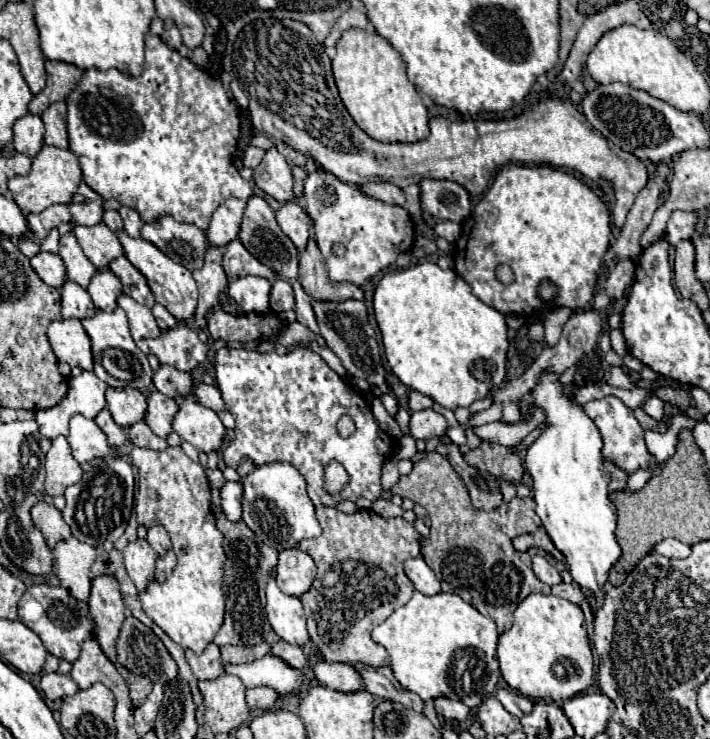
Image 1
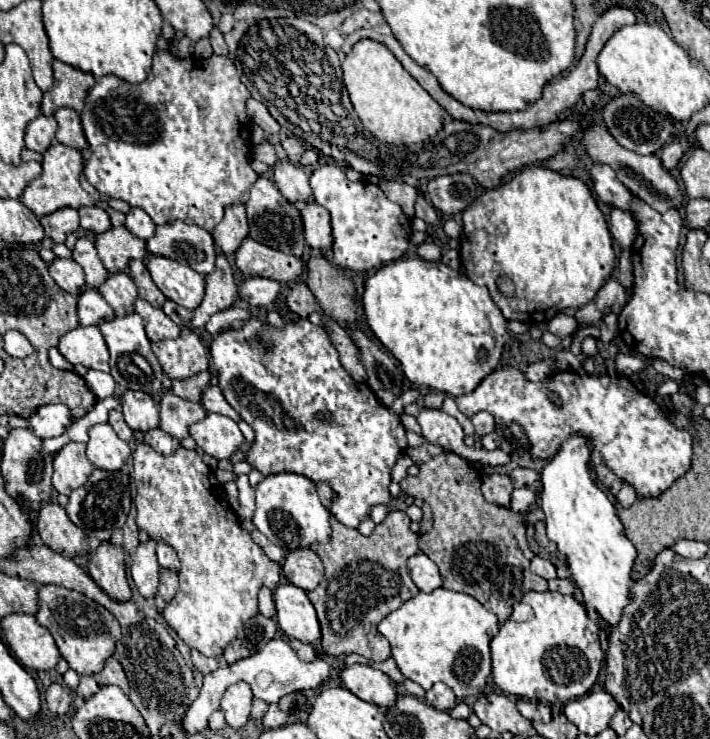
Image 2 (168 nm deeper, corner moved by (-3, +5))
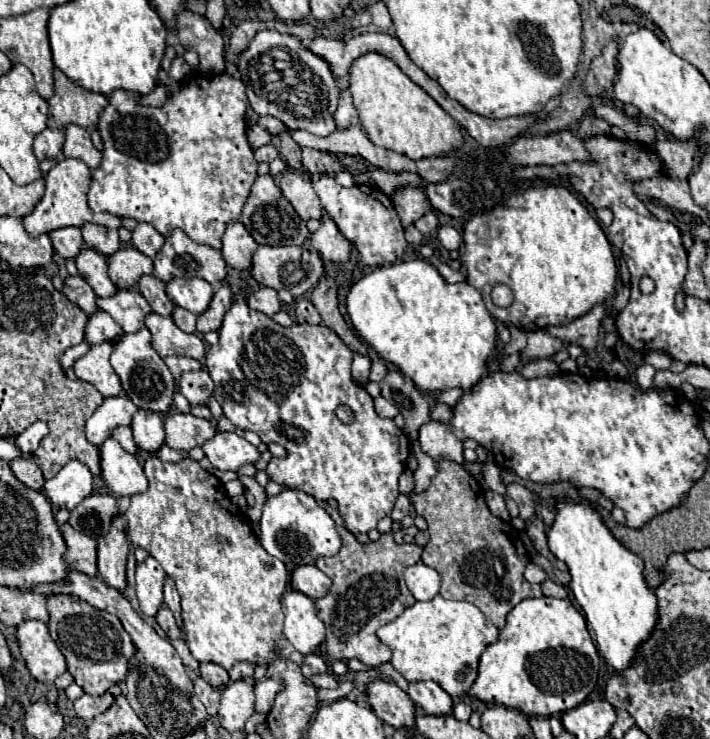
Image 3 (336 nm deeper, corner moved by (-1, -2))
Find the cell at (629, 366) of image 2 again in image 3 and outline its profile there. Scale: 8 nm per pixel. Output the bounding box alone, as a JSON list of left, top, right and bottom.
[635,364,655,390]

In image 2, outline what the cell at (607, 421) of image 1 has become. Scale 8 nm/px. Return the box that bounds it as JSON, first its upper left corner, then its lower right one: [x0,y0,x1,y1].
[455,365,693,499]

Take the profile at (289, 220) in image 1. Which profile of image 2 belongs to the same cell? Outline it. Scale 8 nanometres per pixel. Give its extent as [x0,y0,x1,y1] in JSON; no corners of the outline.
[301,203,331,249]

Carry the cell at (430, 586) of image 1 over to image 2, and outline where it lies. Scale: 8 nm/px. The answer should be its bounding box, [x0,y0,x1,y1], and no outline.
[407,551,443,593]

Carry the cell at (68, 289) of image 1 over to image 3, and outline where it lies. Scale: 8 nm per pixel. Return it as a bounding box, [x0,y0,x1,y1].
[85,310,123,344]

